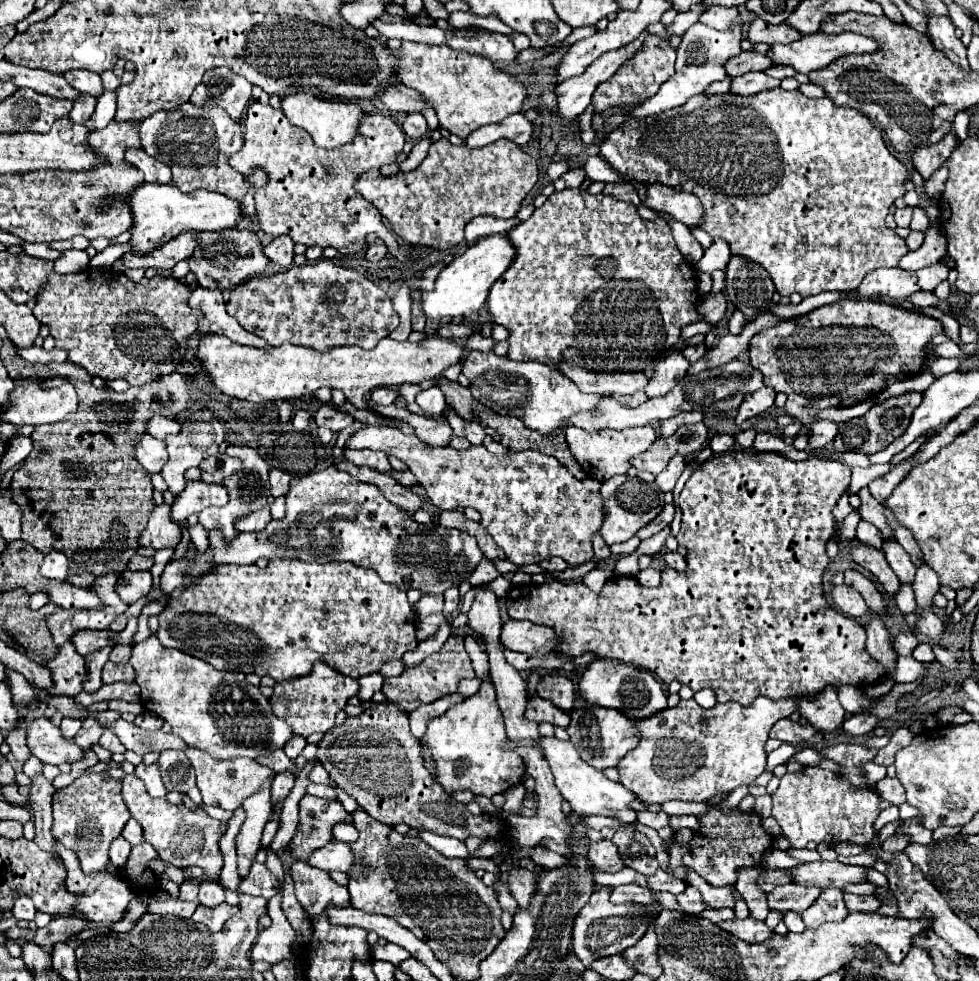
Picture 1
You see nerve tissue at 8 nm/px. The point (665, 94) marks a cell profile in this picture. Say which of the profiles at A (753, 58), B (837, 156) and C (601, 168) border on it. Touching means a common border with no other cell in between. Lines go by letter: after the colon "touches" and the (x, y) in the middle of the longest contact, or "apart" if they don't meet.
A: touches (727, 59)
B: touches (665, 111)
C: apart

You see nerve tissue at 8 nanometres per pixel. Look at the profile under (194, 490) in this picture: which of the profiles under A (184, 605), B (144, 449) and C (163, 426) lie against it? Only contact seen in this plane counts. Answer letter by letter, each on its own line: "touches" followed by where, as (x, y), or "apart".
A: apart
B: apart
C: apart

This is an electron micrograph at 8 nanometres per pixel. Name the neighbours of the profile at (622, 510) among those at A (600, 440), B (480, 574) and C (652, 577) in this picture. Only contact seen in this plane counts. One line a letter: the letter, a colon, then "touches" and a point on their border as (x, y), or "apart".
A: touches (614, 476)
B: apart
C: apart

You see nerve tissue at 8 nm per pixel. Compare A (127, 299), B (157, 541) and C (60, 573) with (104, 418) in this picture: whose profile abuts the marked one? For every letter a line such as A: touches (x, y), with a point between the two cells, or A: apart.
A: touches (153, 382)
B: touches (145, 527)
C: touches (65, 556)

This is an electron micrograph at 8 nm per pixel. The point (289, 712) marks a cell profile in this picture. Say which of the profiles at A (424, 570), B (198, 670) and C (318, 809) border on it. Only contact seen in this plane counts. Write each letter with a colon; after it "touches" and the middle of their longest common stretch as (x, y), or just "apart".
A: apart
B: touches (279, 717)
C: apart

